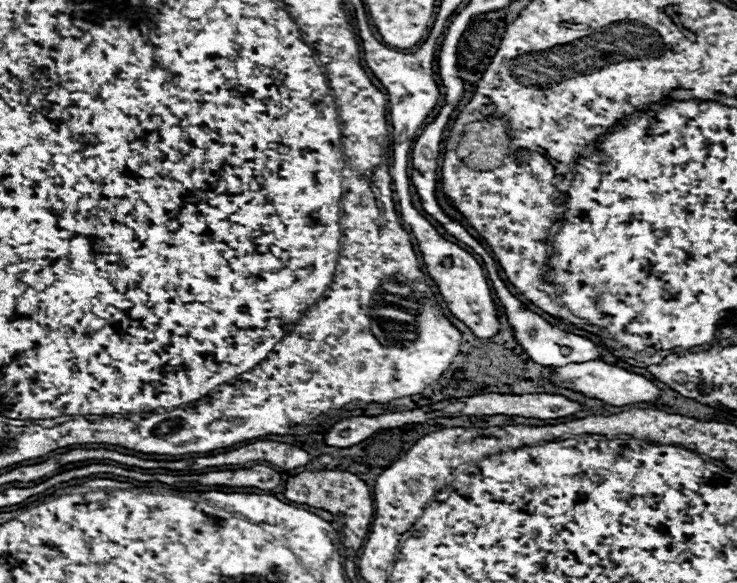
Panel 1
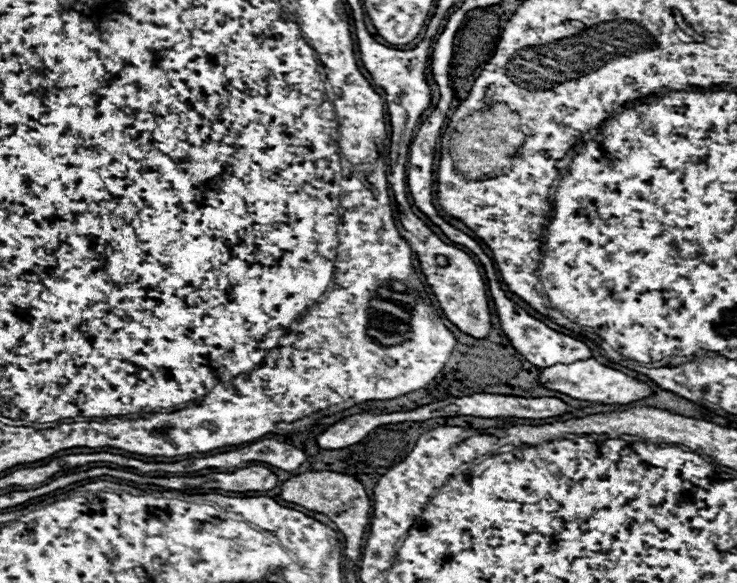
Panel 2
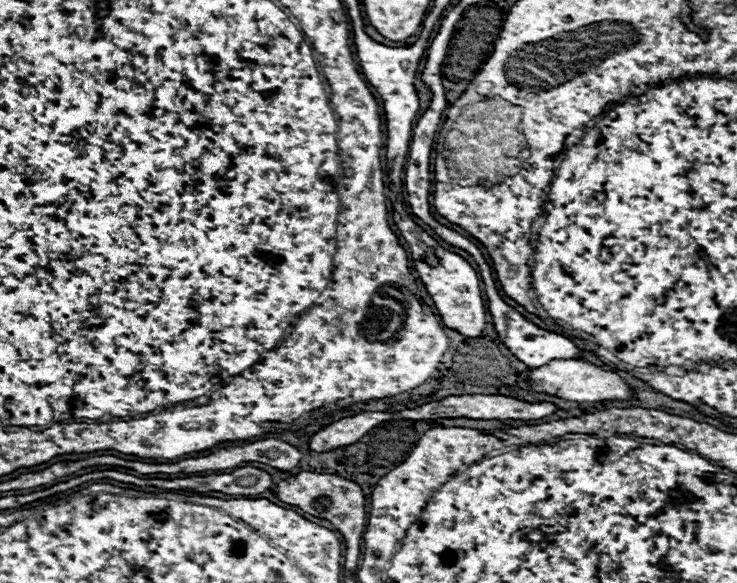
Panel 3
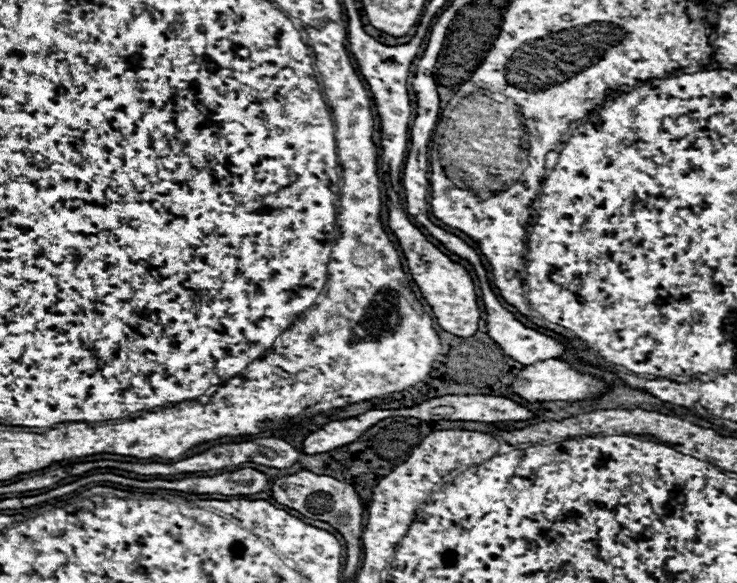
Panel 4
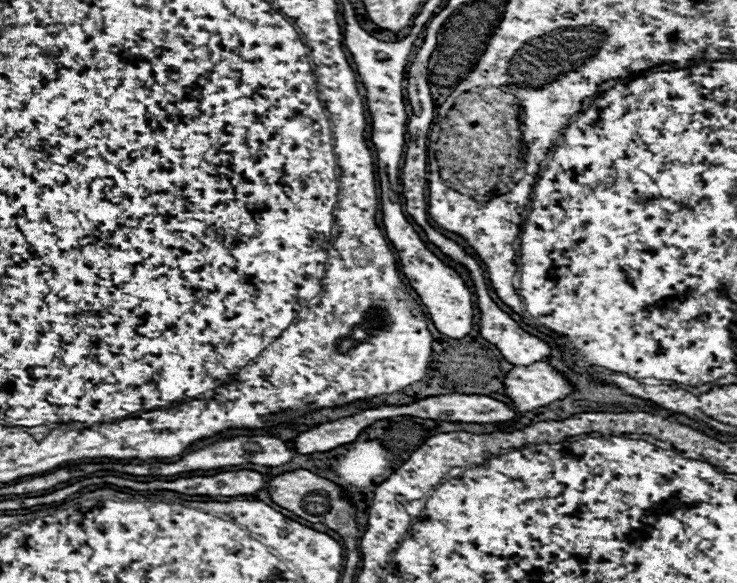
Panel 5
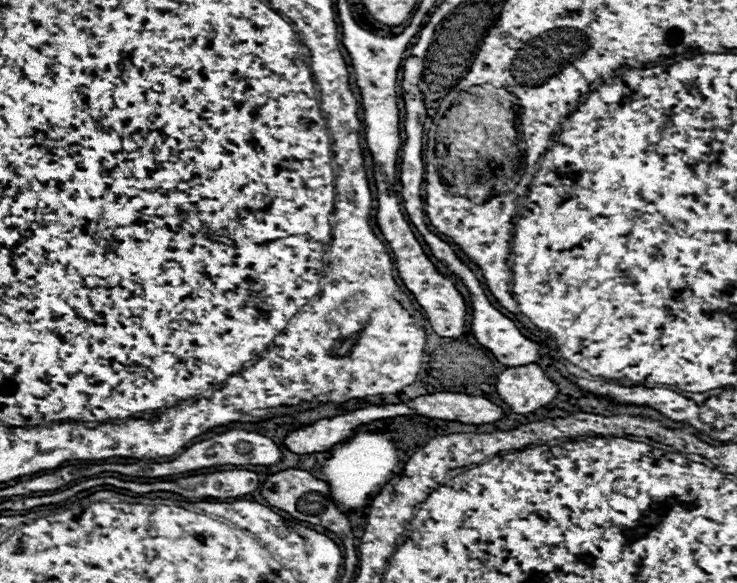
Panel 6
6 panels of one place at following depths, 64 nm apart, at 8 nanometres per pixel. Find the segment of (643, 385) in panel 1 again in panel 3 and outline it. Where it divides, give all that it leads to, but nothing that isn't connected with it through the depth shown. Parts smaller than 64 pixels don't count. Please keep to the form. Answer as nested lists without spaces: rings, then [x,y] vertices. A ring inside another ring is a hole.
[[[552,360],[546,366],[534,368],[530,372],[530,390],[546,392],[572,402],[606,402],[606,400],[628,400],[634,394],[634,388],[626,384],[616,372],[602,370],[600,366],[584,360]]]

